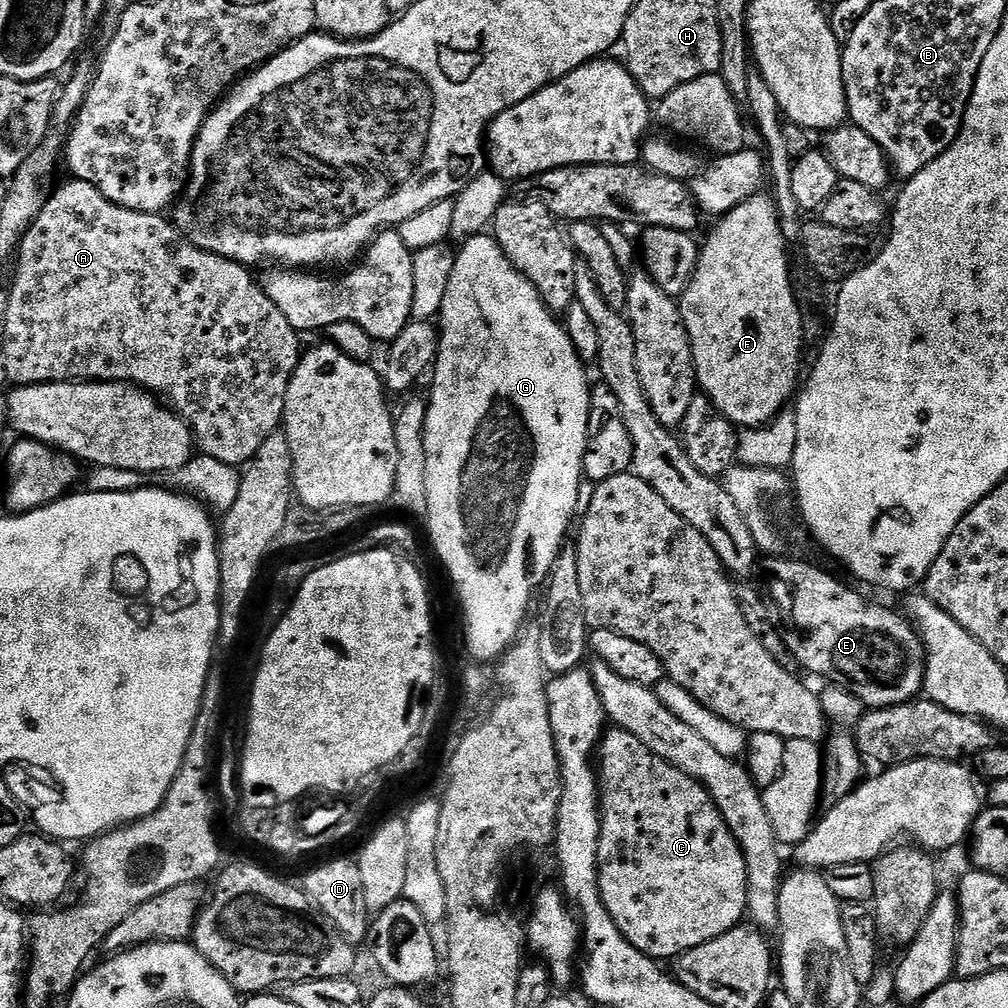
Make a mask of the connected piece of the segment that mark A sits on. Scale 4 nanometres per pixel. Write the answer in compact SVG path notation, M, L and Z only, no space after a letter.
M68 178L53 196L51 193L32 225L28 227L28 233L20 239L18 251L14 256L16 277L12 280L12 288L7 289L6 322L2 326L2 354L6 358L6 374L9 381L16 386L49 384L63 380L105 380L115 384L134 384L151 392L173 412L180 414L192 429L195 447L201 453L224 464L244 466L250 458L254 458L258 446L262 446L262 442L266 442L266 438L270 438L270 434L274 434L281 427L286 406L286 390L302 355L301 337L296 328L286 322L286 314L282 314L282 310L278 310L278 306L270 302L257 277L255 280L245 265L194 246L176 229L171 219L163 220L164 218L155 212L135 212L112 204L98 189L90 186L90 182L75 178Z

